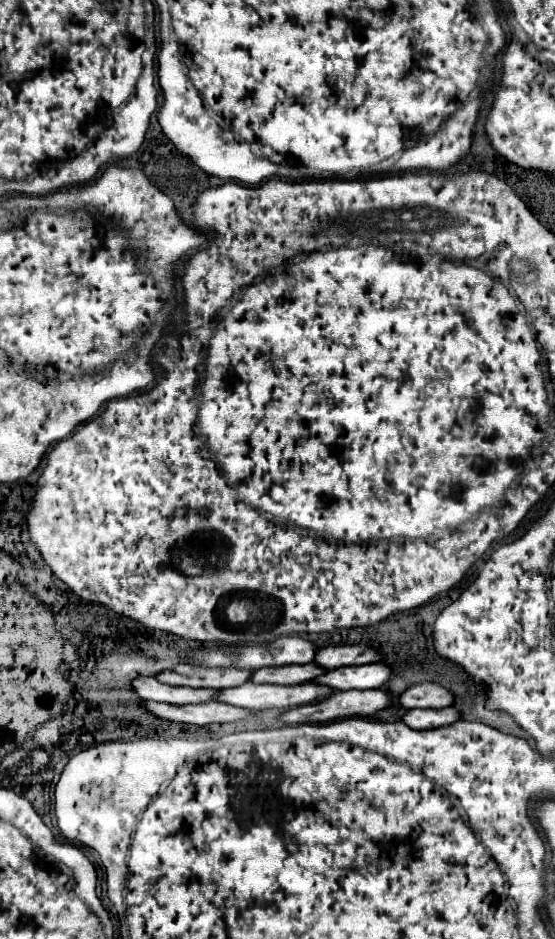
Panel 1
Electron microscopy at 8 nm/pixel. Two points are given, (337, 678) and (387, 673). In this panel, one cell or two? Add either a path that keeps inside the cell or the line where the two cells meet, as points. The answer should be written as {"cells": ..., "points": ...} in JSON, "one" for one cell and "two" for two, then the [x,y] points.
{"cells":"one","points":[[370,678]]}

